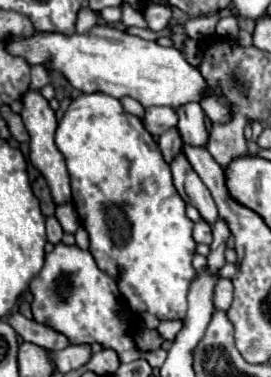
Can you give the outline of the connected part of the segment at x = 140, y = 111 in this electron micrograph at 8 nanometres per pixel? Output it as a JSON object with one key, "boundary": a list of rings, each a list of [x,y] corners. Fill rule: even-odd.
{"boundary":[[[122,97],[120,103],[122,103],[124,111],[128,111],[130,115],[136,115],[138,119],[144,119],[144,107],[140,107],[140,103],[138,103],[136,99],[132,99],[132,97]]]}

